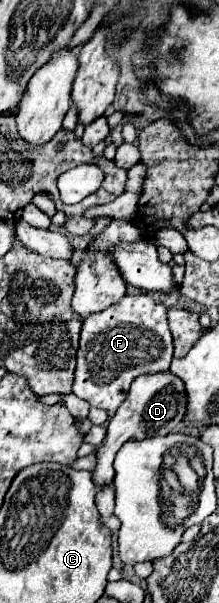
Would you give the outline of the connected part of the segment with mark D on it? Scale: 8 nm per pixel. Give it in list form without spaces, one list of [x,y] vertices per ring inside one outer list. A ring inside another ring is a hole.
[[[170,371],[136,377],[130,387],[128,399],[118,407],[116,415],[110,419],[102,445],[94,449],[94,455],[96,455],[96,467],[92,471],[94,483],[102,487],[104,483],[112,485],[112,479],[114,479],[112,461],[124,443],[132,439],[140,441],[154,435],[168,435],[182,421],[184,413],[186,413],[186,391],[184,391],[184,383],[178,377],[174,377]]]

